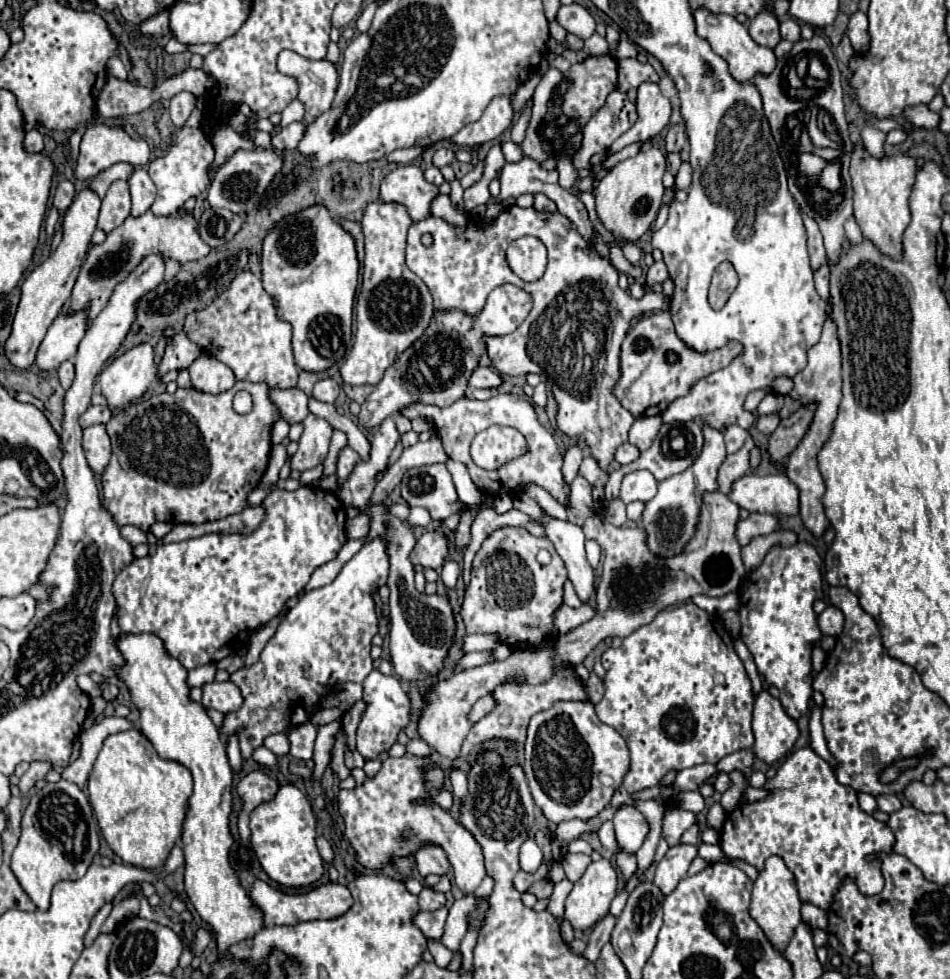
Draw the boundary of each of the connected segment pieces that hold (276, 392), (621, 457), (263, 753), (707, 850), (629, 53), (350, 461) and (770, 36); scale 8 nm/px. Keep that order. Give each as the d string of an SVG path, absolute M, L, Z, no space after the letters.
M270 387L268 397L274 403L274 407L278 409L280 419L288 421L290 425L302 423L304 417L310 413L308 411L308 395L304 395L304 391L298 387L290 387L290 389Z
M624 443L624 445L620 445L620 449L616 451L616 461L618 461L620 465L626 465L626 463L636 461L638 455L640 455L638 447L634 447L632 443Z
M256 747L252 751L252 759L258 761L260 765L264 765L264 767L274 767L276 765L276 755L270 749L264 749L264 747Z
M702 843L700 849L698 849L698 855L706 863L716 863L716 861L722 861L724 859L724 853L722 853L722 847L720 845L706 845L706 843Z
M620 39L618 45L616 45L616 57L618 59L626 59L626 57L636 57L636 47L626 41L626 39Z
M344 447L344 449L340 451L340 457L338 457L338 471L336 471L336 479L338 479L338 483L336 483L336 493L340 491L342 483L350 477L350 473L352 473L352 469L354 469L354 465L356 465L358 461L360 461L360 457L358 457L358 453L356 453L354 449Z
M766 5L756 17L750 19L750 25L748 25L748 31L750 31L750 37L758 43L758 45L764 45L764 47L770 47L774 49L780 41L780 31L778 31L780 23L774 15L774 9L772 5Z

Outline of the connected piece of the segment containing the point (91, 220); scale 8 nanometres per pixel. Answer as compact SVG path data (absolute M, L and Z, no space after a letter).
M84 187L74 197L74 203L68 207L62 219L62 241L58 249L40 267L36 267L22 283L22 297L14 315L12 333L4 343L4 355L16 369L28 369L34 363L38 345L42 343L48 327L60 313L62 305L68 301L72 293L72 285L76 281L76 273L80 271L80 265L90 247L90 237L96 229L98 211L100 211L100 197L94 191Z

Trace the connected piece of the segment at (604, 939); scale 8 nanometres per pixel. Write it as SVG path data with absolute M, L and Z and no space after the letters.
M606 915L602 921L598 921L593 927L587 948L584 952L584 957L586 957L588 961L596 961L596 959L598 959L602 945L610 941L610 935L612 935L614 925L616 925L616 919L614 919L612 915Z

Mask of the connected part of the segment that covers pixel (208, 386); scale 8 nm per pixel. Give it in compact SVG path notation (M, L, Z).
M202 353L190 367L190 377L192 377L192 387L202 391L202 393L224 393L234 387L236 379L234 373L228 365L220 363L214 355Z

